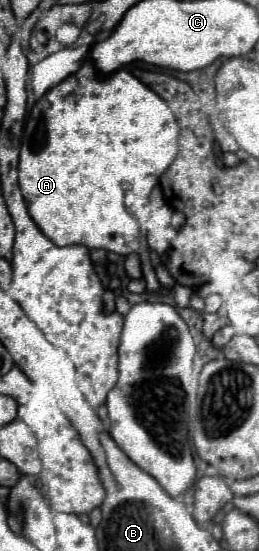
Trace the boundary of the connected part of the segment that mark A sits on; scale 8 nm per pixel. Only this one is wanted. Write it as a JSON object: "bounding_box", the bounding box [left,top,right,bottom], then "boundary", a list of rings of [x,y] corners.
{"bounding_box":[18,62,180,292],"boundary":[[[84,62],[74,76],[46,92],[46,100],[50,100],[46,112],[38,112],[38,108],[30,112],[34,120],[26,120],[20,146],[18,182],[32,220],[56,246],[84,244],[116,254],[138,254],[144,264],[144,276],[148,276],[144,278],[148,292],[160,290],[160,282],[148,262],[144,226],[150,216],[148,196],[158,184],[158,174],[170,166],[178,152],[180,128],[172,110],[130,72],[118,70],[104,76],[90,62]]]}

